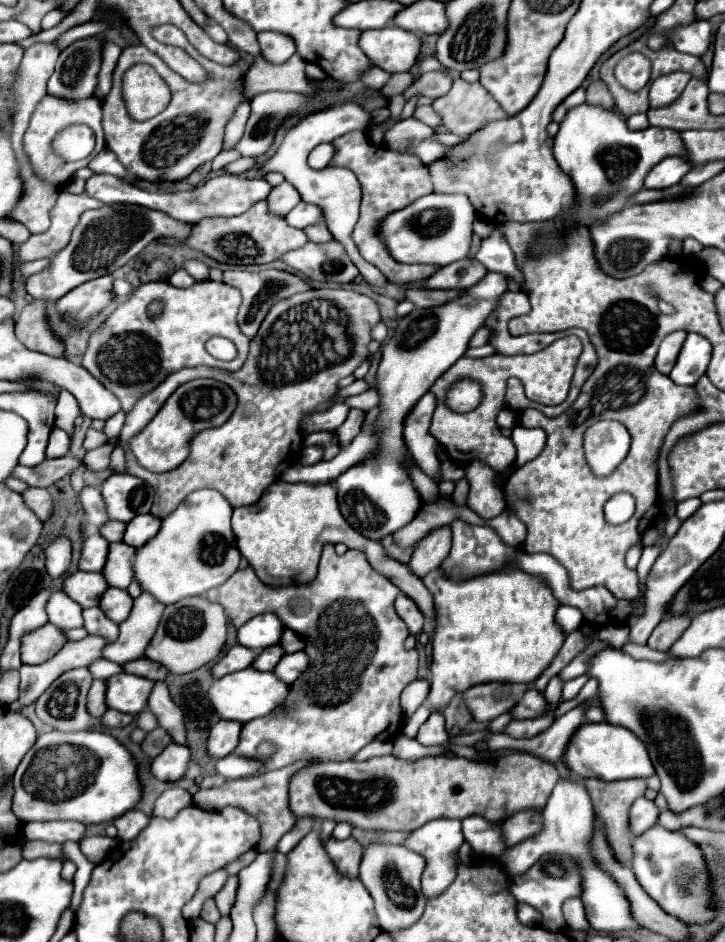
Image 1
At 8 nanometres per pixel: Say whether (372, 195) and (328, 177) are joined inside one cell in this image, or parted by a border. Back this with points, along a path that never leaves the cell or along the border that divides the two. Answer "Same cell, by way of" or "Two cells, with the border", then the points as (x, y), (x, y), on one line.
Two cells, with the border (328, 167), (343, 167), (351, 170), (359, 179), (359, 184), (361, 184), (362, 202), (360, 218), (351, 236), (358, 248)

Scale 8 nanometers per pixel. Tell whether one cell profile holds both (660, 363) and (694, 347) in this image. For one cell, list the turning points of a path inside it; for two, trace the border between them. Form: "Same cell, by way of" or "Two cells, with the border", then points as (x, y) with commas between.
Two cells, with the border (668, 376), (676, 364), (677, 358), (681, 353), (681, 348), (685, 343), (685, 339), (688, 333)

